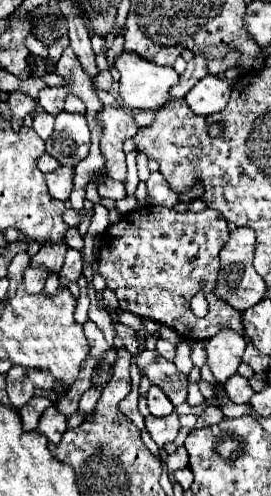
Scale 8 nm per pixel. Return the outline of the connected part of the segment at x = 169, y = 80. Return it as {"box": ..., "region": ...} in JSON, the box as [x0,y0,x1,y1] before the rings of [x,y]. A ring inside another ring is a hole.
{"box":[116,51,180,111],"region":[[[126,51],[116,59],[116,69],[120,71],[120,97],[132,111],[158,111],[172,99],[170,87],[180,81],[172,67],[148,63]]]}

